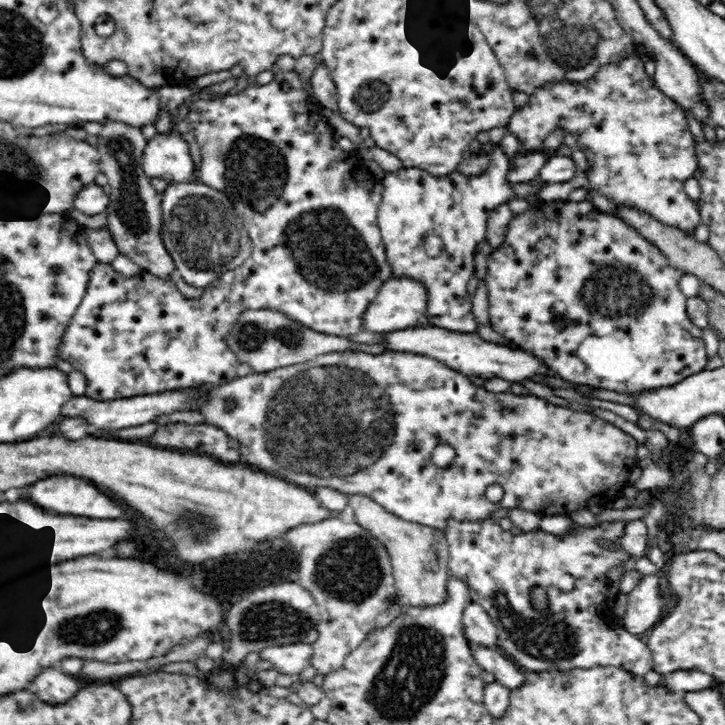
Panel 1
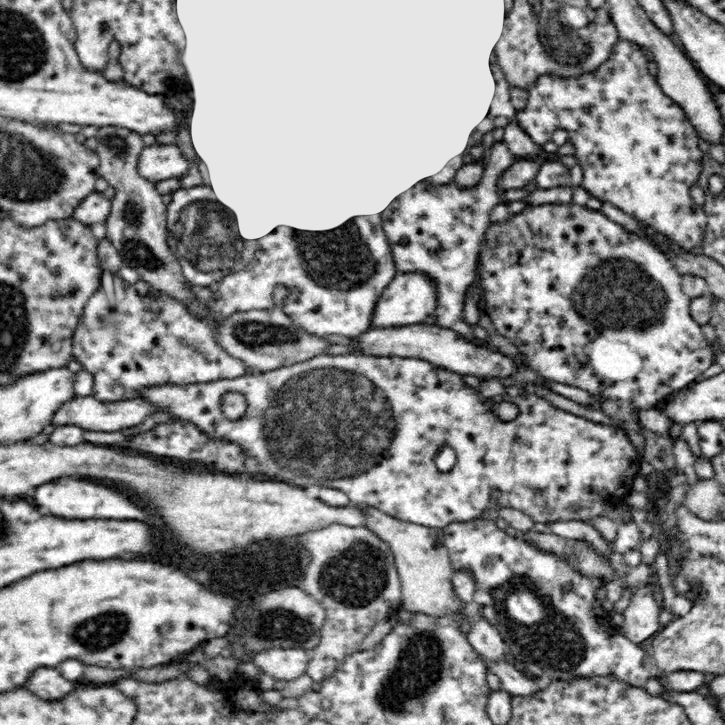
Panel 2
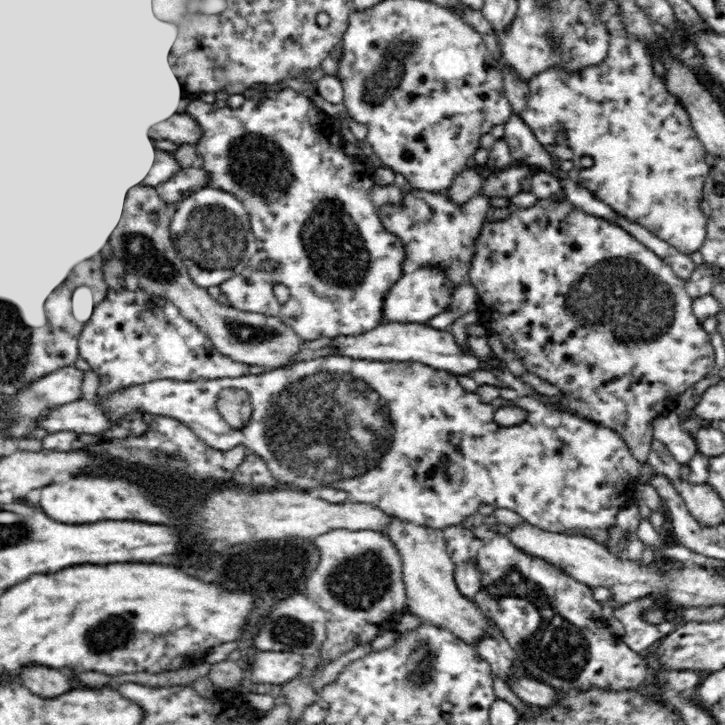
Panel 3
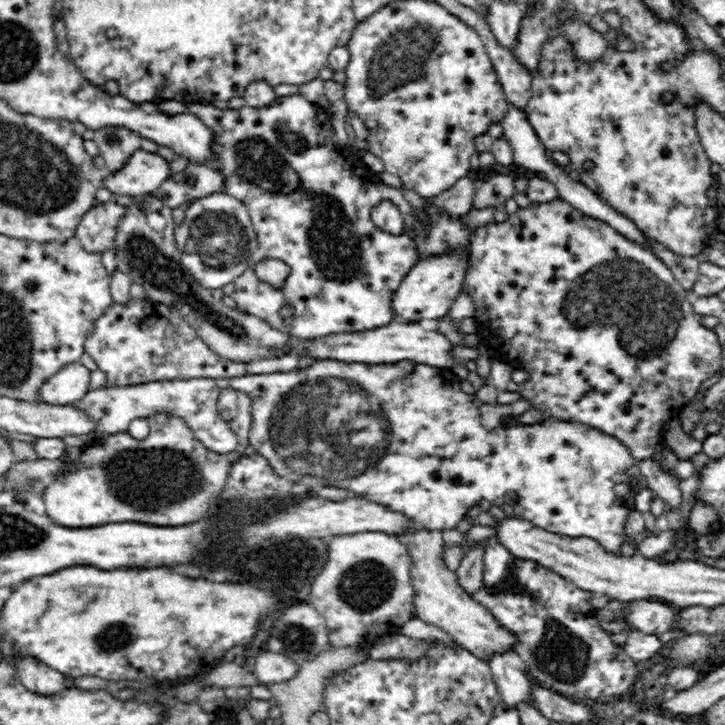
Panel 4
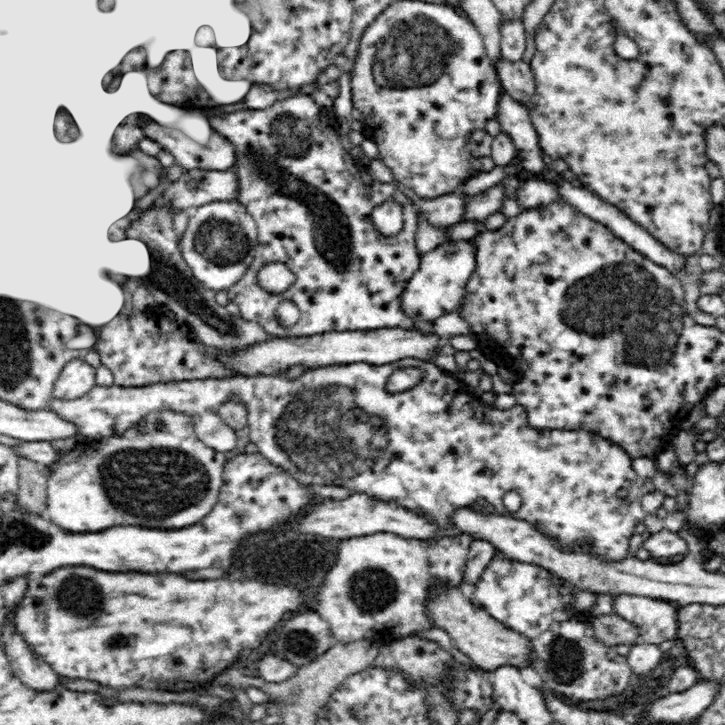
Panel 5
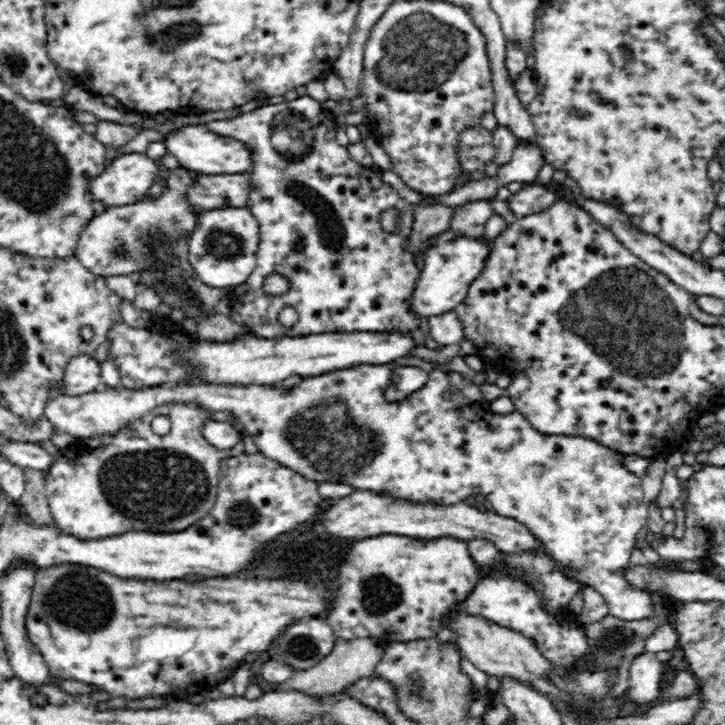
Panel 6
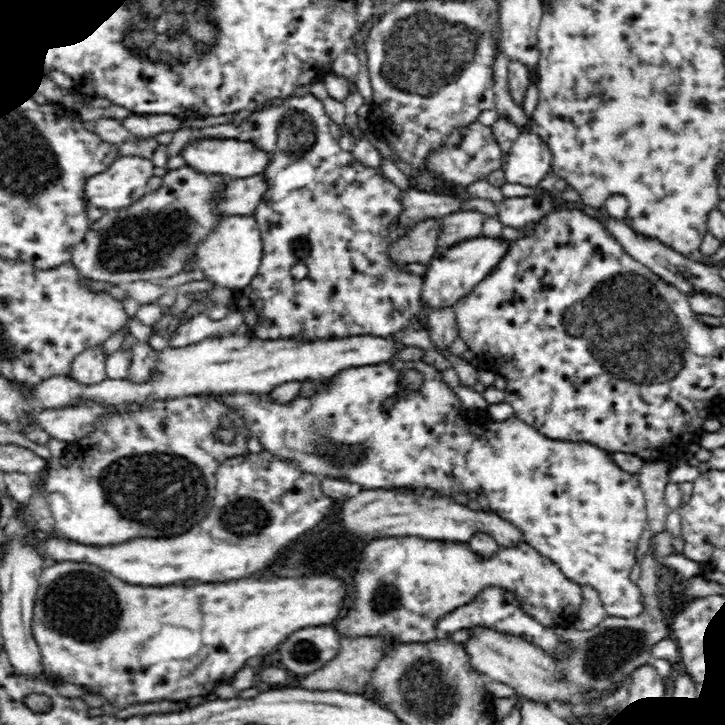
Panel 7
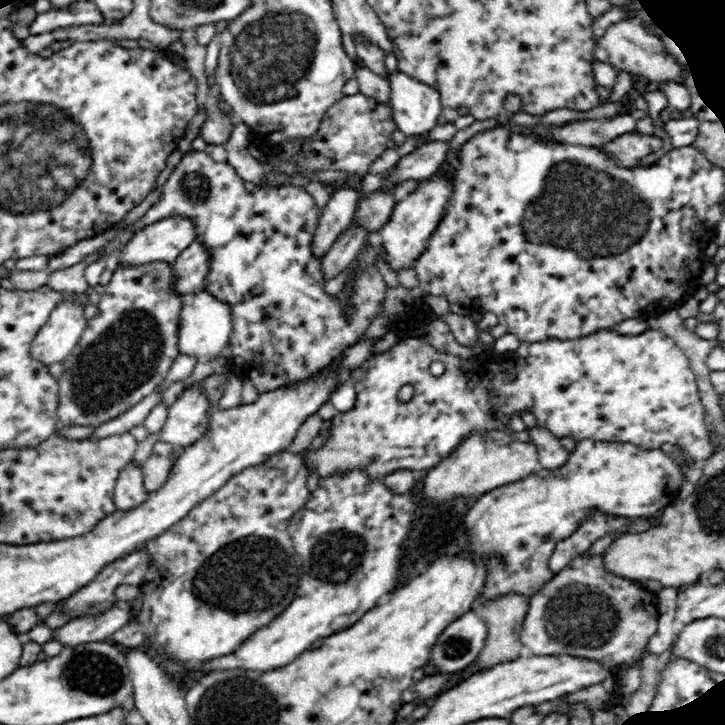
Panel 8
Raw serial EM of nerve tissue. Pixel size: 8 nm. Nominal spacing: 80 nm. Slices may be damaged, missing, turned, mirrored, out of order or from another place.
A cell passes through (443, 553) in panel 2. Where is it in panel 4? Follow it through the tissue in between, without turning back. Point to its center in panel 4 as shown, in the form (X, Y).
(439, 599)

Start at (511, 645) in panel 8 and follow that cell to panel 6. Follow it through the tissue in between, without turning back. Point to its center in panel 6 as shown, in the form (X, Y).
(352, 660)

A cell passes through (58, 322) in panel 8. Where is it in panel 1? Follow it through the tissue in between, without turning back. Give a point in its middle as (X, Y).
(168, 156)

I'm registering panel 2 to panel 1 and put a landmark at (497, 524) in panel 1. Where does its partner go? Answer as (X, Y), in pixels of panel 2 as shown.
(497, 524)

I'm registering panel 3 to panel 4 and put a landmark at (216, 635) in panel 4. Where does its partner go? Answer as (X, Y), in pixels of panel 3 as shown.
(216, 635)

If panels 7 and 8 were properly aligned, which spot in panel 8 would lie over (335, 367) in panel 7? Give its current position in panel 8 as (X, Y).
(341, 380)

